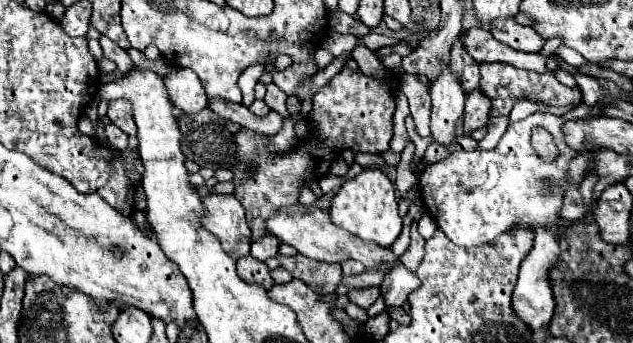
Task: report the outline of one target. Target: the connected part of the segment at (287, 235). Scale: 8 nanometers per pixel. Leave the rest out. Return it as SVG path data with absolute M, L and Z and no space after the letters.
M312 209L310 213L304 213L304 215L288 215L288 213L276 213L274 217L268 219L266 223L268 231L272 235L276 235L278 239L282 239L284 243L292 245L298 253L314 259L314 261L326 261L326 263L342 263L342 261L332 261L332 259L356 259L360 261L366 269L378 269L382 265L388 265L388 269L394 269L400 259L386 247L380 247L376 245L374 241L364 241L364 239L358 239L354 235L350 235L348 231L336 227L330 217L328 217L328 211L322 211L322 209Z

